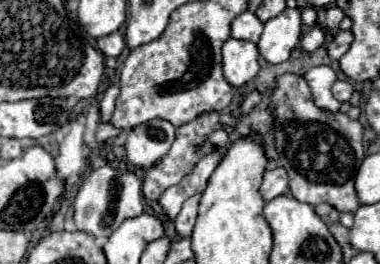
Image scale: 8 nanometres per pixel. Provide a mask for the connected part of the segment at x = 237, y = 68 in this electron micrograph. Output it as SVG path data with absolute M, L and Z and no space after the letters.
M228 39L222 47L222 65L224 77L232 87L240 87L256 77L260 71L258 65L258 47L250 41Z

